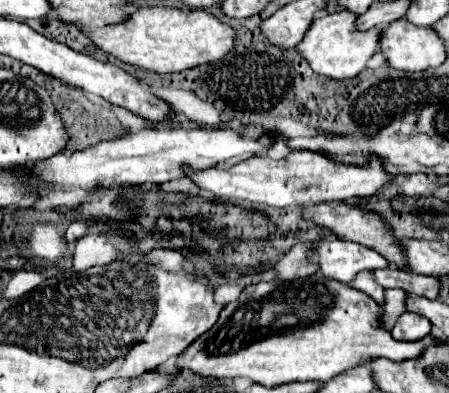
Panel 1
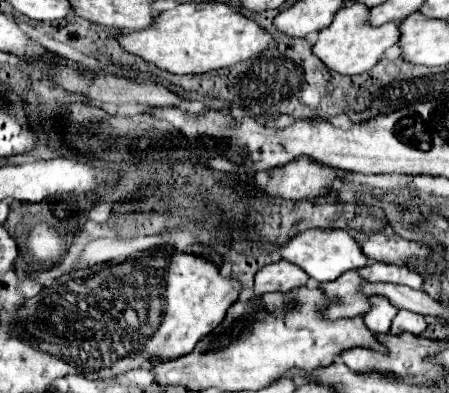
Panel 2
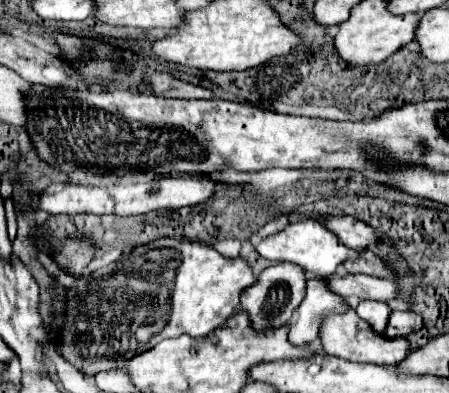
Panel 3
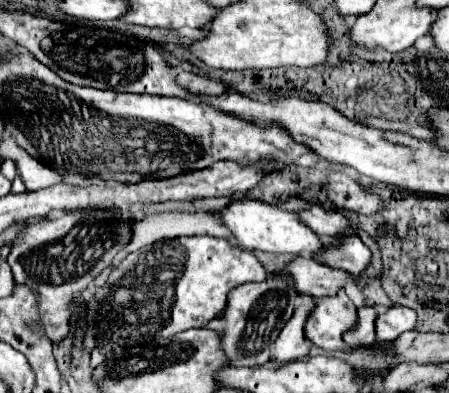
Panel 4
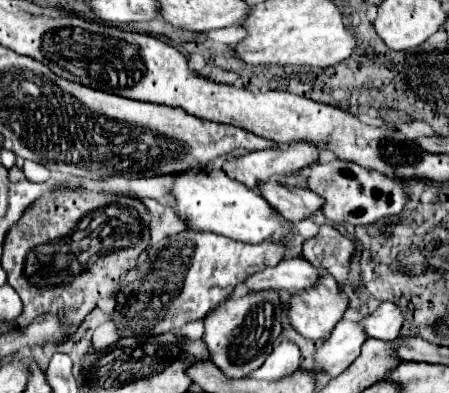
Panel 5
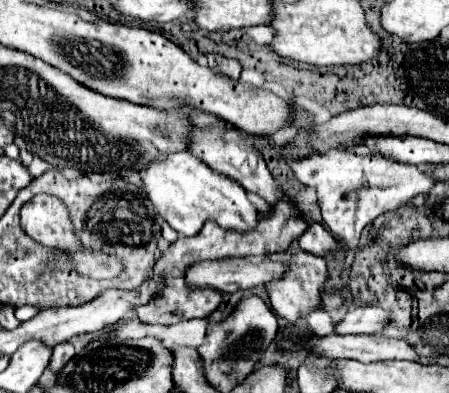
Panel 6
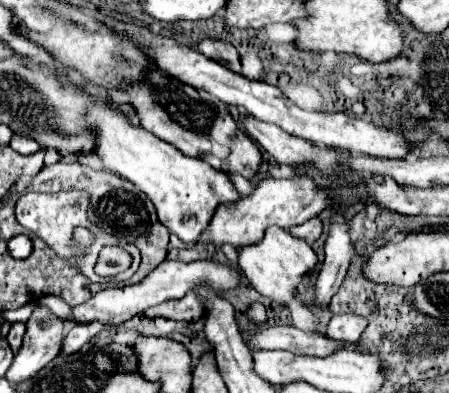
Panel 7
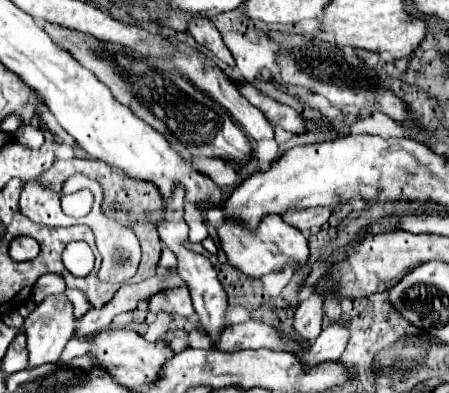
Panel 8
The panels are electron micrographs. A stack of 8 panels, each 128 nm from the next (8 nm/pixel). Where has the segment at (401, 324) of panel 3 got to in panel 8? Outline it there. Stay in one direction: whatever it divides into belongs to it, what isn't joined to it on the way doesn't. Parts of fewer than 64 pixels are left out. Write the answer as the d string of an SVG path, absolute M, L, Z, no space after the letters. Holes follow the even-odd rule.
M332 324L328 328L324 328L320 332L320 336L306 348L304 358L302 358L304 368L310 370L318 364L338 360L346 348L348 336L350 336L348 330L344 330L344 326L340 326L340 324Z

